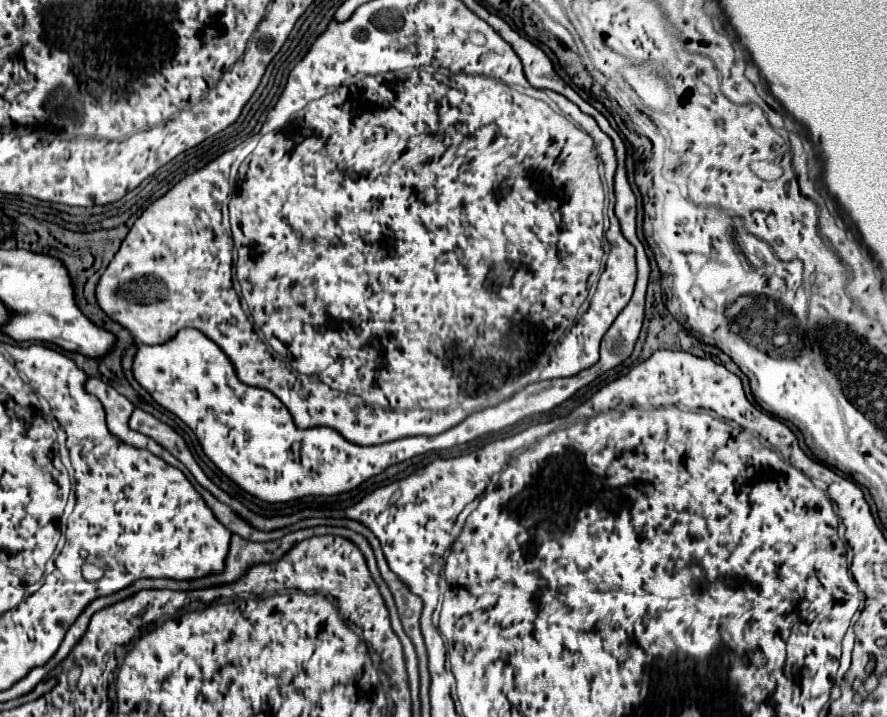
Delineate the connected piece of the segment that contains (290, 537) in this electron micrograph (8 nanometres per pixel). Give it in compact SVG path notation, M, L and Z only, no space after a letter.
M321 525L321 527L307 527L307 529L299 529L299 531L291 531L287 535L283 535L281 539L273 539L273 541L249 541L243 539L239 535L233 533L231 537L231 545L229 545L229 553L225 559L225 567L221 573L217 573L217 577L201 577L199 583L209 583L209 581L223 581L223 583L231 583L235 579L239 579L251 565L255 563L263 563L263 561L277 561L283 553L287 553L287 549L291 549L295 543L309 539L313 535L325 535L325 533L335 533L335 535L343 535L347 537L347 527L333 527L333 525Z

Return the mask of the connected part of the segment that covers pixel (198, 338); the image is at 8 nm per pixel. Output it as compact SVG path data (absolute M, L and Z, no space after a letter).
M599 119L599 127L613 139L617 151L617 173L615 173L615 215L621 223L621 231L627 241L637 249L637 267L639 277L635 285L635 293L629 305L619 313L611 329L605 333L601 341L601 357L591 369L583 369L575 377L549 379L531 383L525 389L517 391L511 399L471 413L459 425L439 433L439 435L421 435L421 437L405 437L399 441L391 441L387 445L377 447L361 447L343 441L329 427L314 427L311 429L295 429L291 415L283 409L283 403L269 391L259 387L249 387L239 381L231 361L227 355L203 333L195 329L181 329L171 341L163 345L141 345L133 363L135 379L151 393L151 397L171 413L175 413L181 421L185 421L195 433L205 451L205 455L241 489L269 501L291 501L307 495L335 495L349 489L355 489L365 479L385 471L389 465L401 463L409 457L421 455L425 451L449 449L467 441L473 441L481 435L505 429L529 415L551 411L553 407L567 401L575 391L589 385L601 373L621 365L631 353L633 345L639 337L643 315L645 315L645 291L649 281L649 259L641 241L637 239L637 199L629 187L627 171L625 171L625 143L613 131L607 119Z

